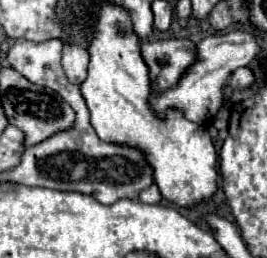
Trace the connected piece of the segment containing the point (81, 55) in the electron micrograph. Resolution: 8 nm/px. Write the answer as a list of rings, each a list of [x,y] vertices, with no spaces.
[[[65,43],[63,47],[63,69],[65,69],[65,75],[69,77],[71,83],[79,85],[85,75],[87,75],[87,61],[89,61],[89,55],[85,49],[73,45],[73,43]]]

